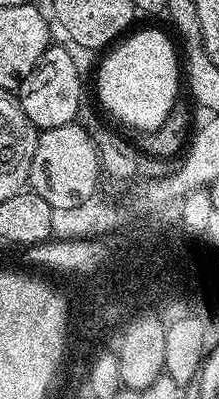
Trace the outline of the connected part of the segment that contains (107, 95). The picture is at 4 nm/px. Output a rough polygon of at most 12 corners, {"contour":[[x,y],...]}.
{"contour":[[136,31],[105,52],[98,99],[145,133],[179,102],[180,51]]}

